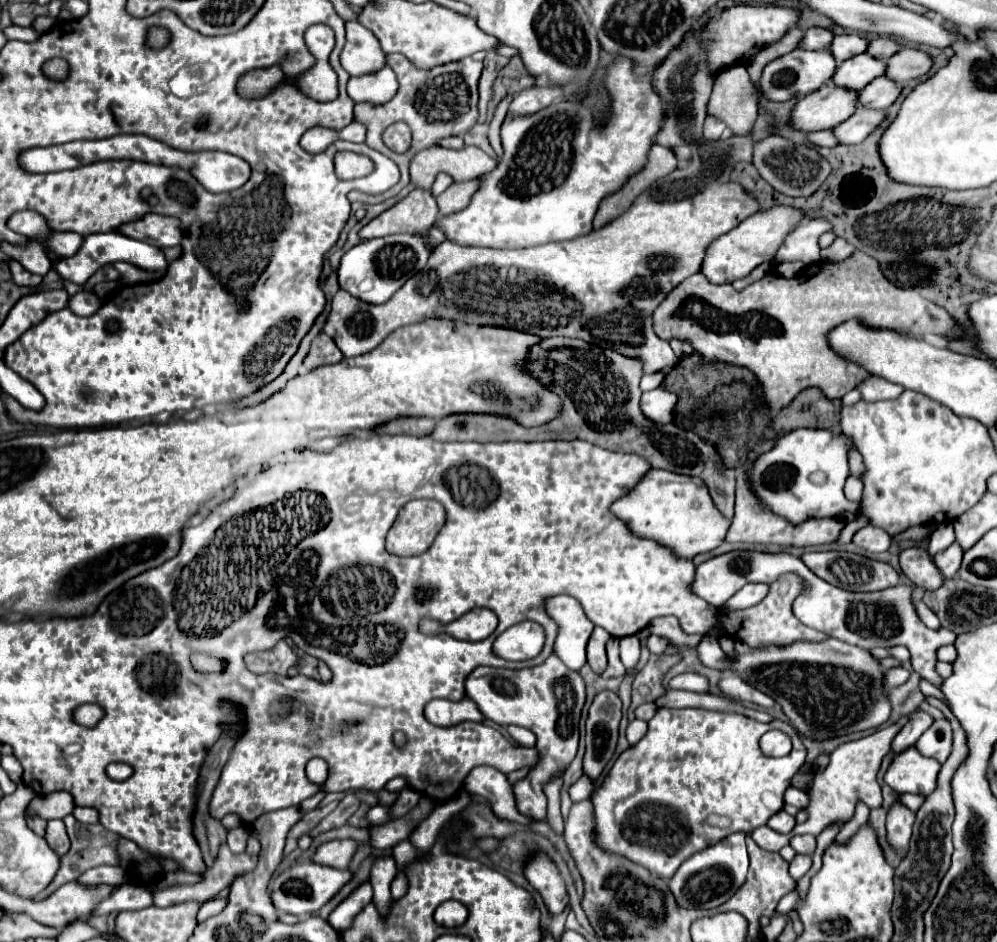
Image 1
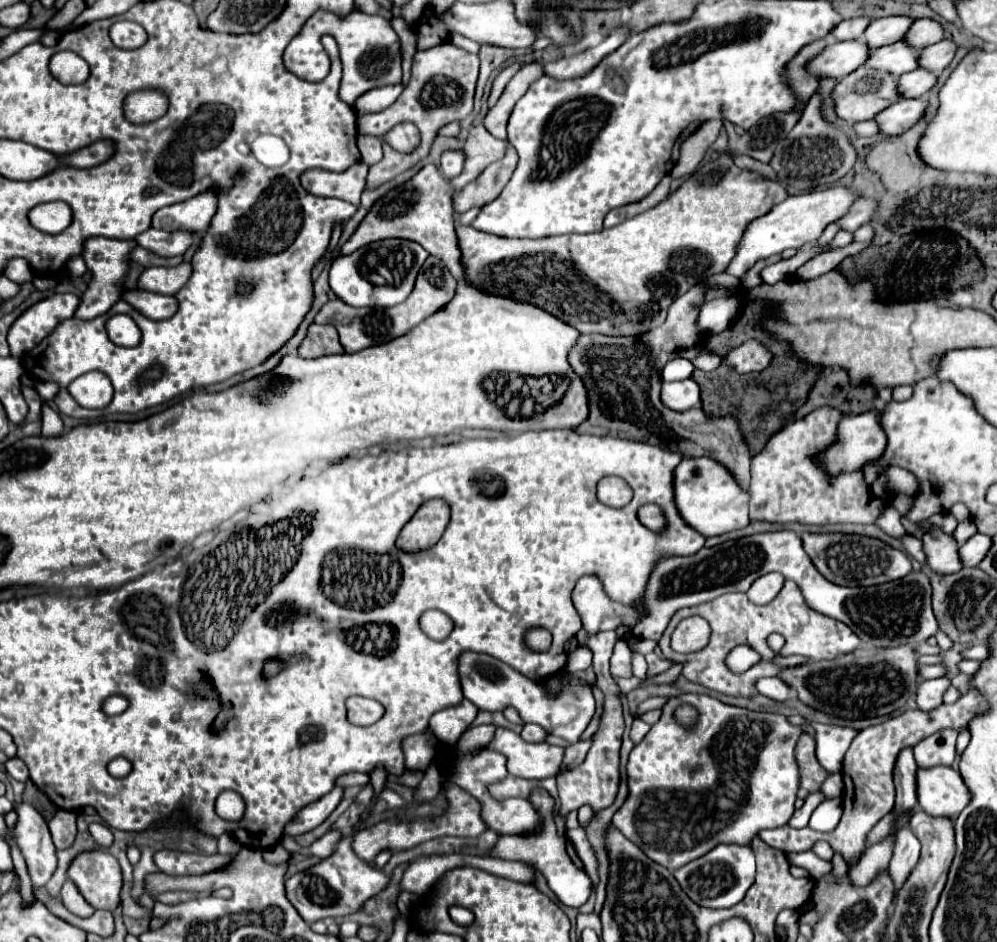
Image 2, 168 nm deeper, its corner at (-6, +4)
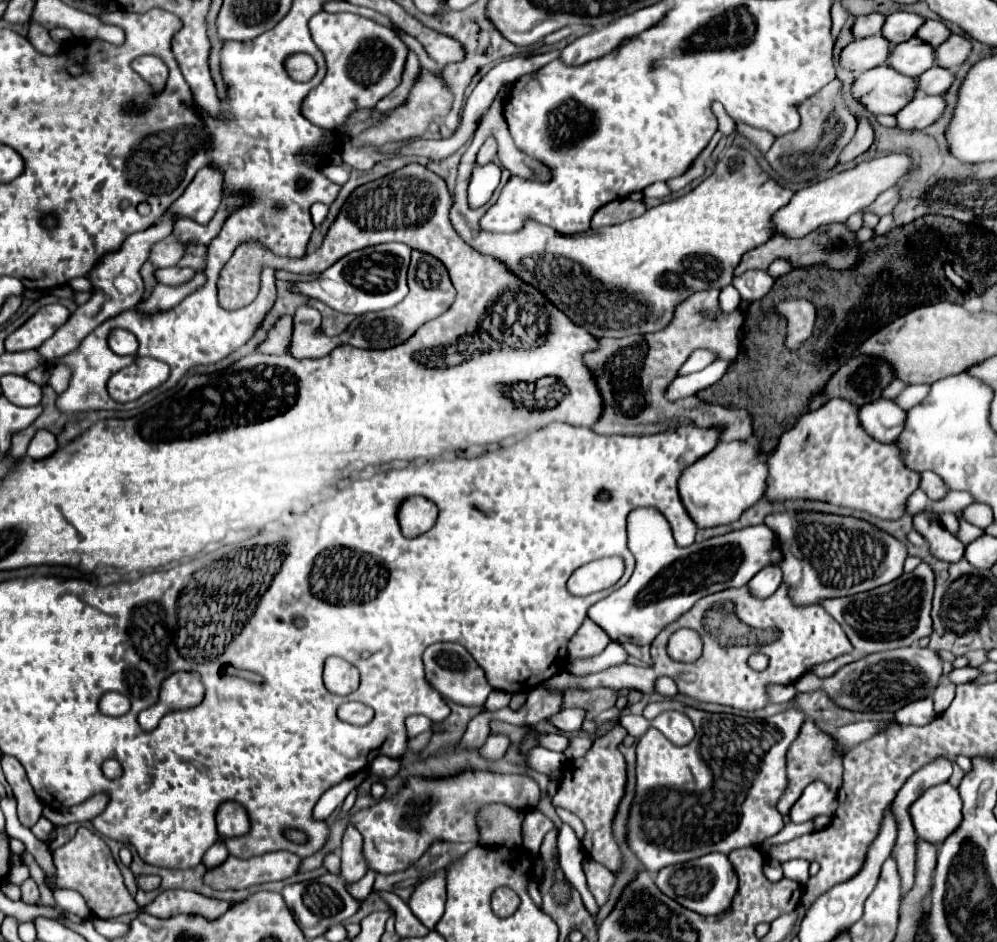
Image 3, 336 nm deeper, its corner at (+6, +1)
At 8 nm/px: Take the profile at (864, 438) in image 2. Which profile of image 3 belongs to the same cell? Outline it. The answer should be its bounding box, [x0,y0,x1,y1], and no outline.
[858,400,904,444]

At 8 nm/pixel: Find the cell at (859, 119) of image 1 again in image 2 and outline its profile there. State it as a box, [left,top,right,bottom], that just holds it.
[874,99,928,135]

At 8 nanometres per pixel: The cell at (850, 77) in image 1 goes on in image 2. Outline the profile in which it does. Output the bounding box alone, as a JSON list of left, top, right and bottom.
[866,41,920,77]

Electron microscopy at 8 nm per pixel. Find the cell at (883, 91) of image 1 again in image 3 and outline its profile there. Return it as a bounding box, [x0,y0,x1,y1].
[918,66,952,94]

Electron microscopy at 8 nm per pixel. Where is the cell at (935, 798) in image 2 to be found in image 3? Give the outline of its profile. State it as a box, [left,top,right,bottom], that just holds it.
[910,784,962,844]

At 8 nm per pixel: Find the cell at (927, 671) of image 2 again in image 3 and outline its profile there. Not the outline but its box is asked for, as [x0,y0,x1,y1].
[946,668,980,684]

